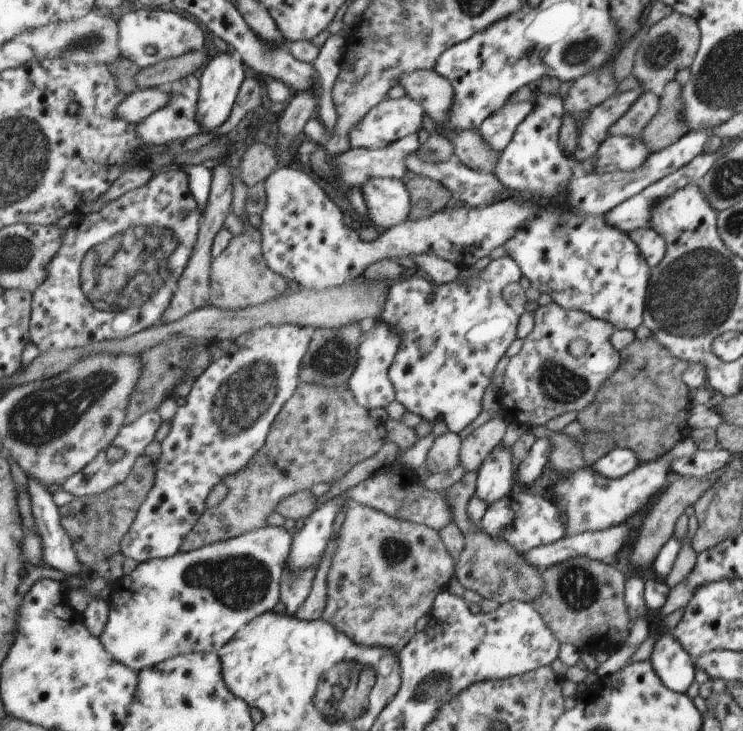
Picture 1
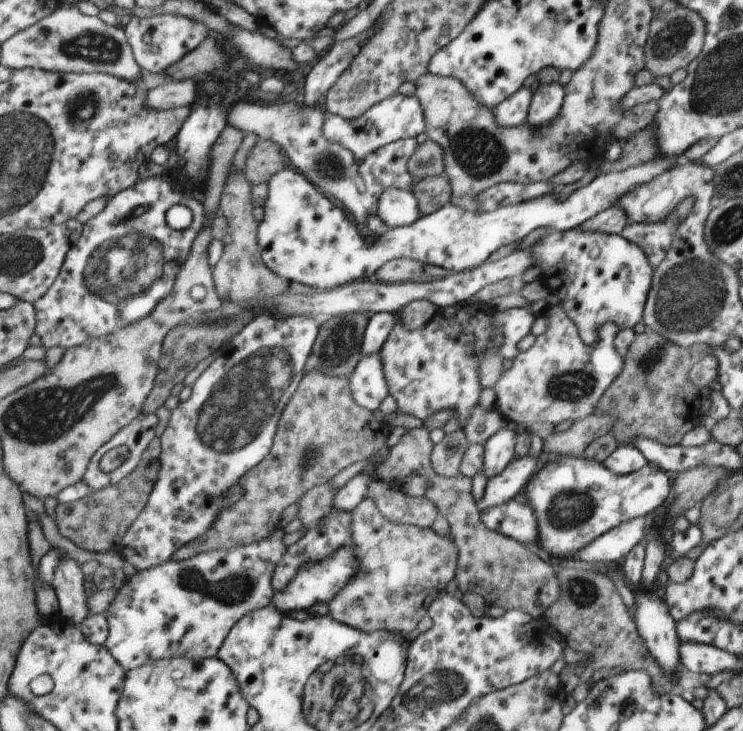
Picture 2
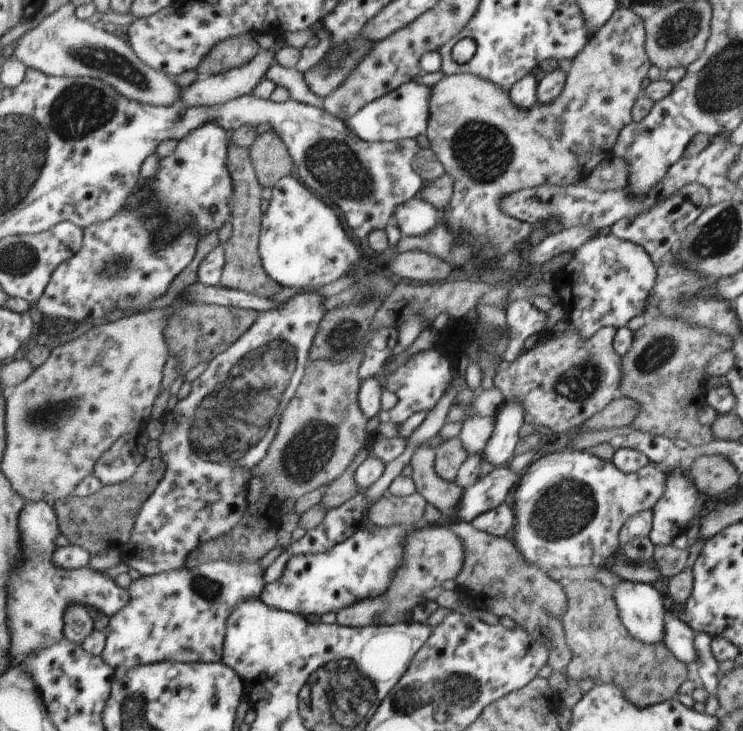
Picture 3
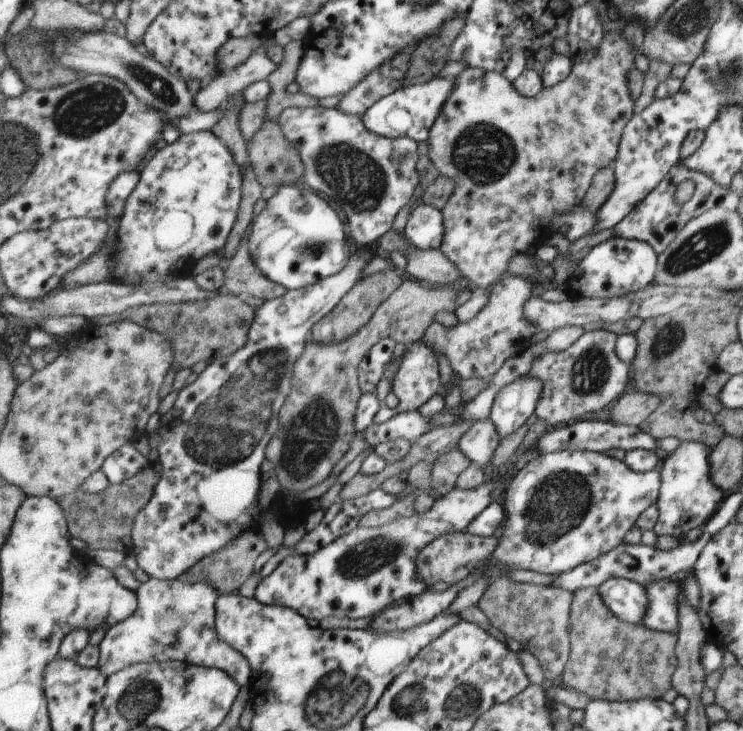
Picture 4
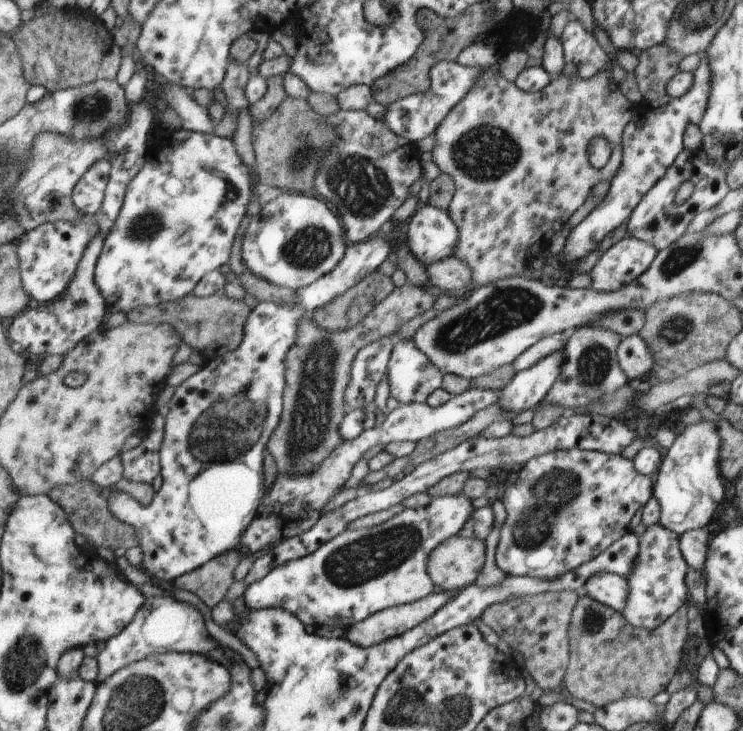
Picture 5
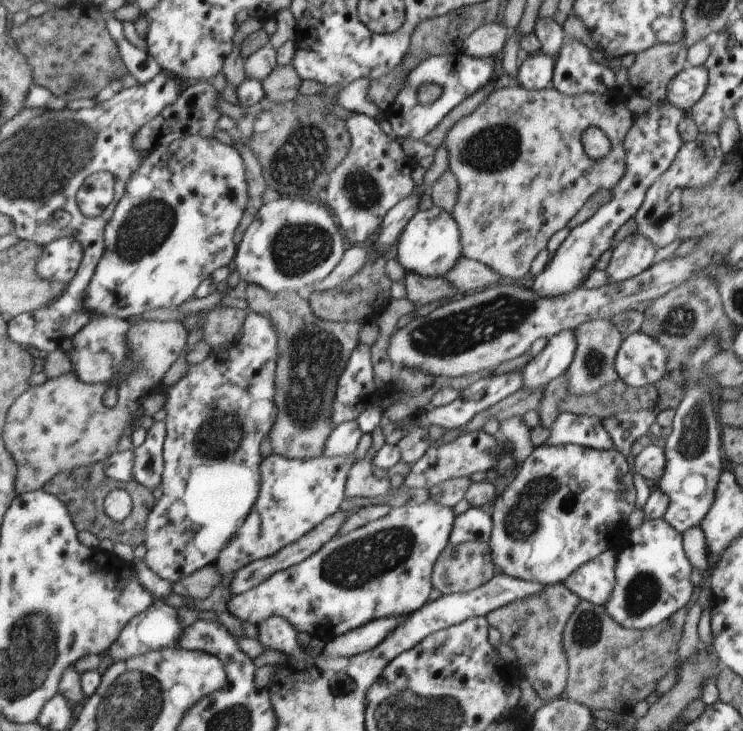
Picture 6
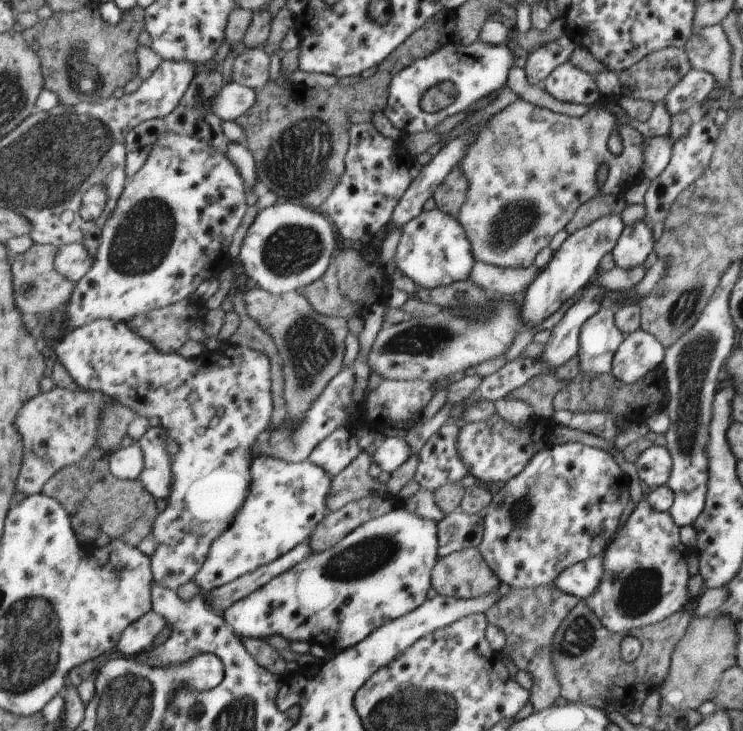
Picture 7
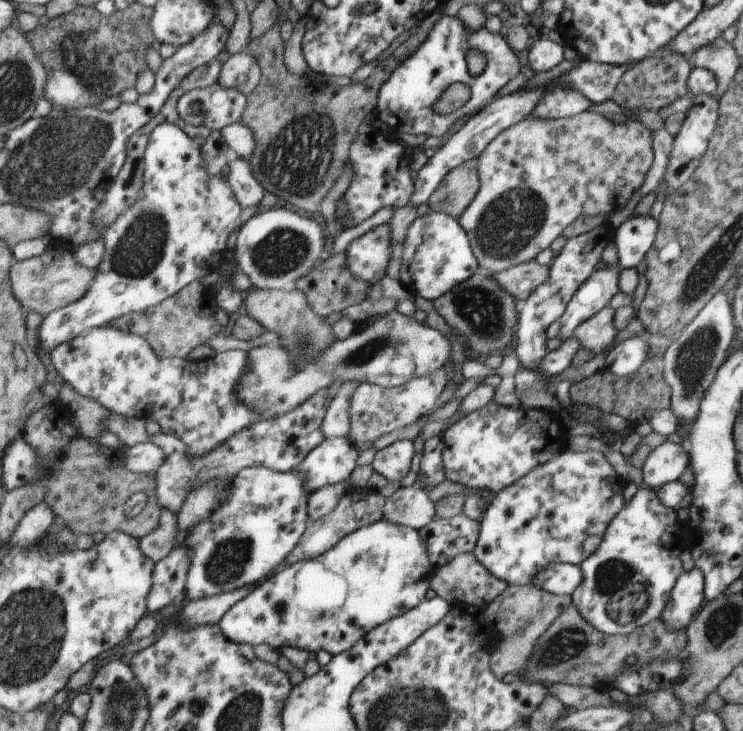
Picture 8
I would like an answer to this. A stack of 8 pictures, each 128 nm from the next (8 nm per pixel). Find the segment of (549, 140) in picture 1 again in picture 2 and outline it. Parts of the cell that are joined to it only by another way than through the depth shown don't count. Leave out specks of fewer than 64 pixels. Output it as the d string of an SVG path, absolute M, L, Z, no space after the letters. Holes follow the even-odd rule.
M559 81L550 84L541 83L534 89L527 120L529 125L543 129L562 110L566 98L566 88ZM579 228L552 231L532 246L535 266L542 270L542 281L552 276L552 284L560 280L560 286L568 288L568 298L559 304L575 321L584 342L588 345L595 343L603 324L617 324L620 330L632 329L638 324L646 310L654 272L639 245L619 234L585 233Z

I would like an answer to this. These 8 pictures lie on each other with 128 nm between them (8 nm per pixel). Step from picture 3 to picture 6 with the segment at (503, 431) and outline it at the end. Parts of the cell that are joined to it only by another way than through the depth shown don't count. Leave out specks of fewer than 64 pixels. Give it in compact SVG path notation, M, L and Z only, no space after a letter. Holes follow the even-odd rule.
M576 329L556 333L547 345L525 366L523 388L532 389L546 386L562 373L566 373L577 349Z

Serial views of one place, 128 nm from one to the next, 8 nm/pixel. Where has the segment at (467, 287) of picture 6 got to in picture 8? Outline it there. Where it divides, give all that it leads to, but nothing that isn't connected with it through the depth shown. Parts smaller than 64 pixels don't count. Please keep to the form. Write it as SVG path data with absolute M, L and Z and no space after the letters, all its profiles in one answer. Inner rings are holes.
M530 260L525 264L489 273L504 292L508 292L515 300L526 300L534 288L544 284L548 280L549 265L541 266L536 260Z

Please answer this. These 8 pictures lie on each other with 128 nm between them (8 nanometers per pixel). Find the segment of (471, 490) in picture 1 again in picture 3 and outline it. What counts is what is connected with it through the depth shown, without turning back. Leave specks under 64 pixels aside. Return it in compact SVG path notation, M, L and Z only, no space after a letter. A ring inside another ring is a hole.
M428 443L412 455L411 466L411 479L414 481L416 492L451 520L448 528L463 542L465 557L463 567L455 580L456 585L470 588L476 594L476 598L485 598L488 610L501 616L507 615L522 628L534 631L550 649L548 664L553 672L564 672L571 659L571 650L565 641L562 625L562 615L570 608L564 584L552 580L547 572L540 570L536 565L526 563L511 540L479 531L472 523L455 516L464 489L455 482L446 482L436 474L435 451Z

